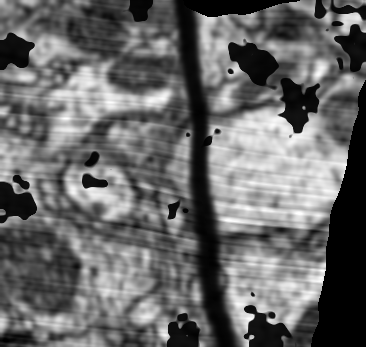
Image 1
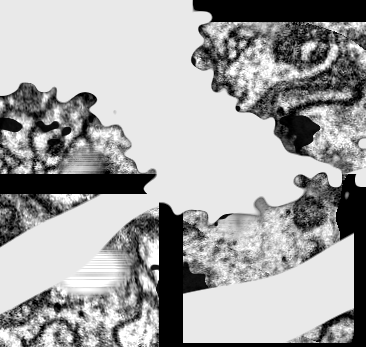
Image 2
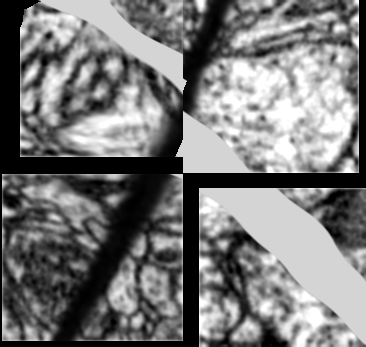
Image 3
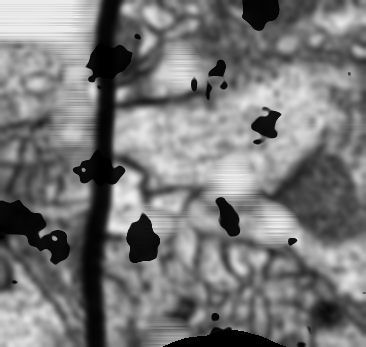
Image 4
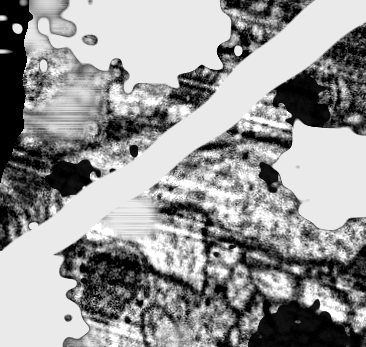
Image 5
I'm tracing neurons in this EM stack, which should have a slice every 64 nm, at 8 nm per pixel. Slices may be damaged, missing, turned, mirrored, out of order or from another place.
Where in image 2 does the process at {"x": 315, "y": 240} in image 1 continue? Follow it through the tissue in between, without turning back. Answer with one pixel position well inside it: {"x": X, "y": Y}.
{"x": 337, "y": 336}

